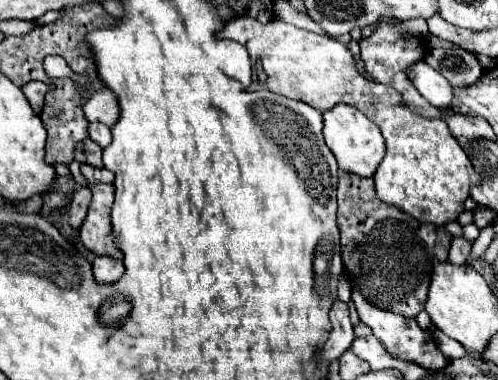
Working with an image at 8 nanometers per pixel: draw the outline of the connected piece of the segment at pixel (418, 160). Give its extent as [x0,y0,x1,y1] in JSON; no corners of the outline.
[218,17,480,225]

